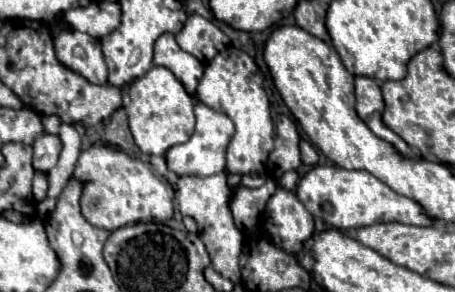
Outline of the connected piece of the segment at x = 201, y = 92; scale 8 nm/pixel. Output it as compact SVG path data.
M226 48L218 52L206 64L196 96L212 110L224 112L236 126L236 134L228 146L226 170L230 174L250 174L250 176L262 172L264 162L268 160L268 154L274 148L274 124L270 116L268 96L262 88L262 76L256 62L238 48Z

